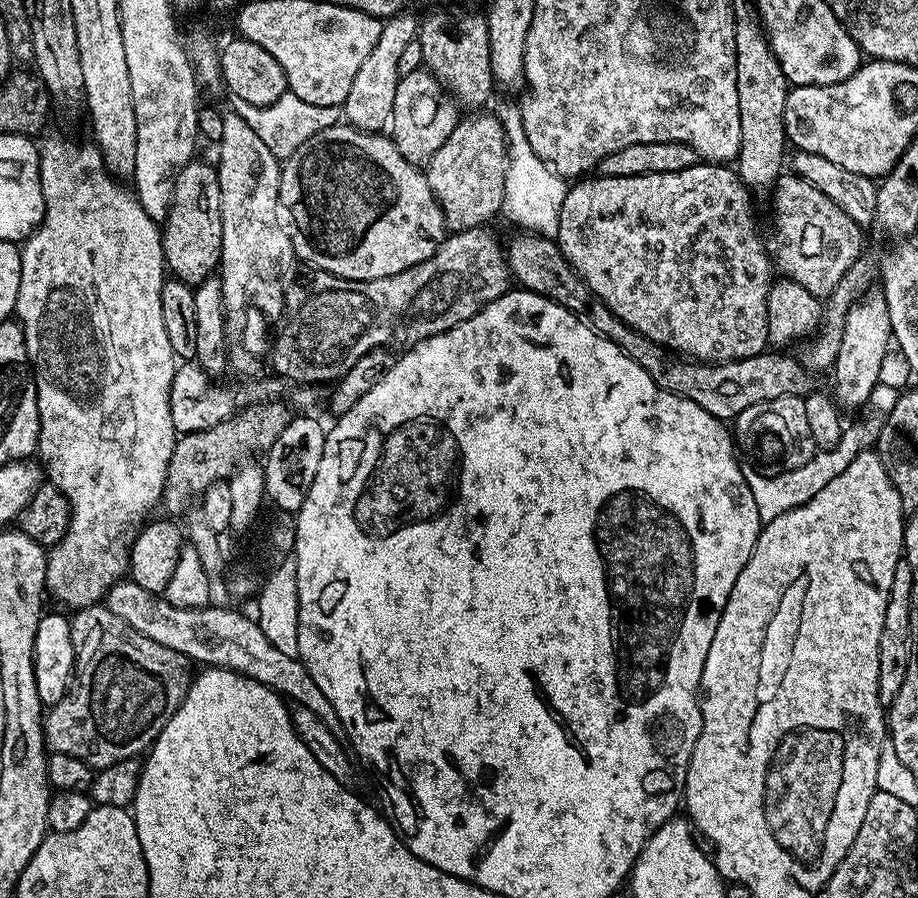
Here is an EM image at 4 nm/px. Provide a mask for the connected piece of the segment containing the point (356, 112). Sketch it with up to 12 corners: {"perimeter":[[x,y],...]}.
{"perimeter":[[400,12],[342,105],[352,127],[381,133],[391,123],[402,53],[419,19]]}

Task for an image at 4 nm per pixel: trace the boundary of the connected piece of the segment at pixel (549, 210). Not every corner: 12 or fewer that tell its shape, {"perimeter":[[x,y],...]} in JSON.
{"perimeter":[[515,103],[498,115],[508,135],[503,215],[555,238],[565,177],[534,154]]}

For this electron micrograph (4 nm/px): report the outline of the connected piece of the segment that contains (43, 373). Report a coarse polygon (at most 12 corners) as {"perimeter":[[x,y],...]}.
{"perimeter":[[95,143],[40,150],[15,319],[84,608],[164,499],[164,237]]}

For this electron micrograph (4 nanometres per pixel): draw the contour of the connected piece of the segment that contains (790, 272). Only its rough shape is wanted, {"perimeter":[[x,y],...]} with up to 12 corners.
{"perimeter":[[781,175],[776,260],[827,297],[861,259],[856,224],[807,179]]}

